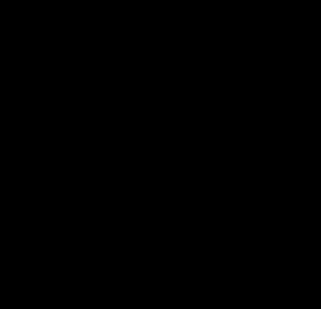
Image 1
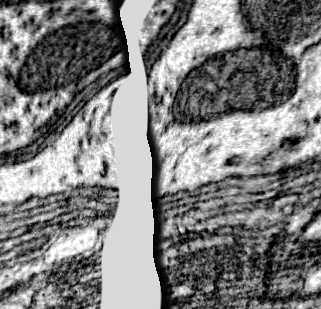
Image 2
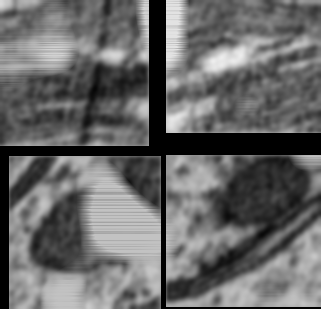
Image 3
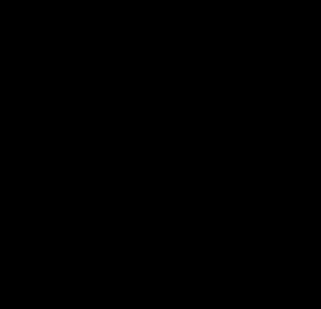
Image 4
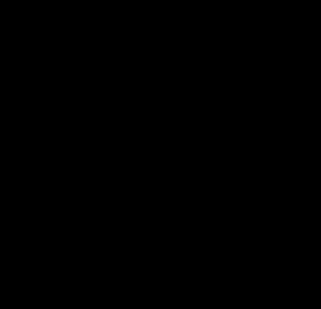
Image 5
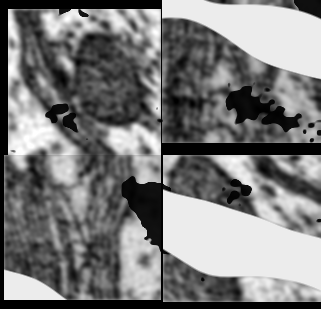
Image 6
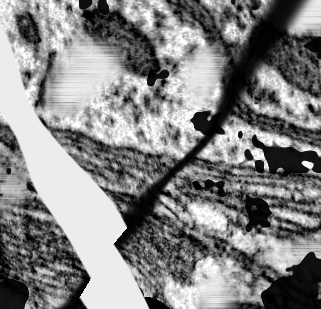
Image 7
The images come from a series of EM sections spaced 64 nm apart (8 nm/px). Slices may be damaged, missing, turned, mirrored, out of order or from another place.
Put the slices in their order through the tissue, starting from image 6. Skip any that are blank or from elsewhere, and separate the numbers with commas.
6, 3, 2, 7

